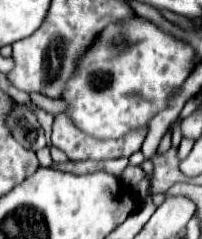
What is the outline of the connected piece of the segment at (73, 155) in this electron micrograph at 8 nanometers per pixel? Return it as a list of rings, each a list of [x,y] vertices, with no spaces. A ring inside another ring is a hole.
[[[33,92],[30,94],[32,103],[41,109],[50,112],[54,116],[54,131],[52,131],[52,145],[62,149],[70,161],[86,161],[86,159],[94,159],[94,161],[104,161],[104,159],[118,159],[118,157],[130,157],[132,153],[140,151],[142,141],[146,137],[146,133],[130,133],[126,135],[126,139],[122,141],[94,141],[92,137],[86,137],[82,133],[78,133],[78,129],[74,129],[72,120],[64,113],[66,110],[66,102],[63,99],[50,99],[41,93]]]

